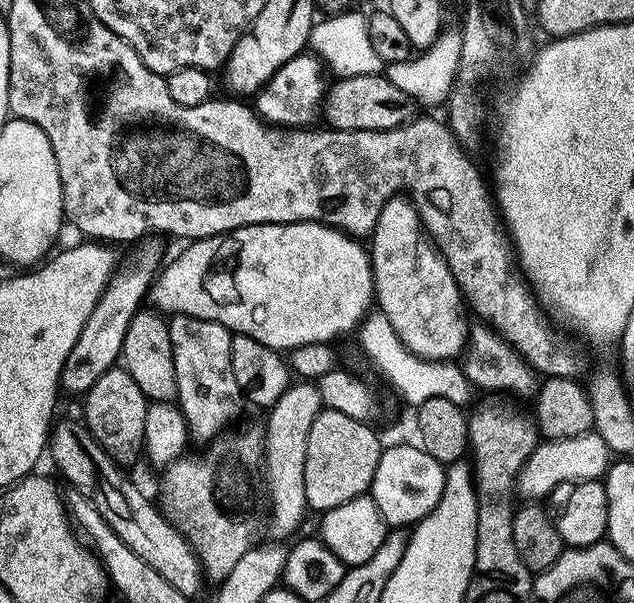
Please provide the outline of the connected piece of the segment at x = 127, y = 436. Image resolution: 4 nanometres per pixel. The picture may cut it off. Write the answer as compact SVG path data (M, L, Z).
M114 367L99 375L95 383L83 394L85 401L85 417L83 424L89 429L89 434L107 451L107 455L112 461L117 462L118 466L129 467L129 464L138 456L142 456L145 447L145 424L147 423L147 411L151 404L149 398L139 391L139 383L131 379L131 375L124 367Z

